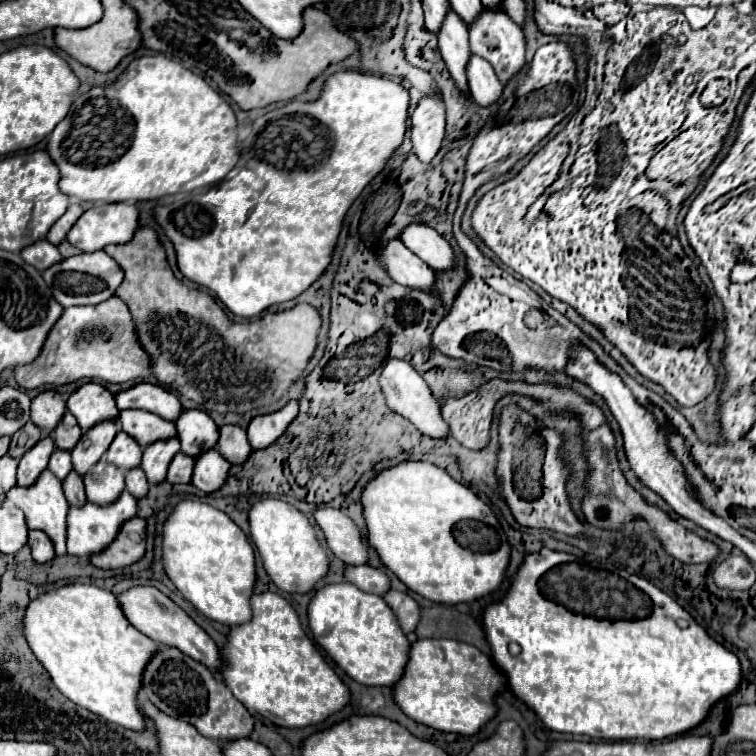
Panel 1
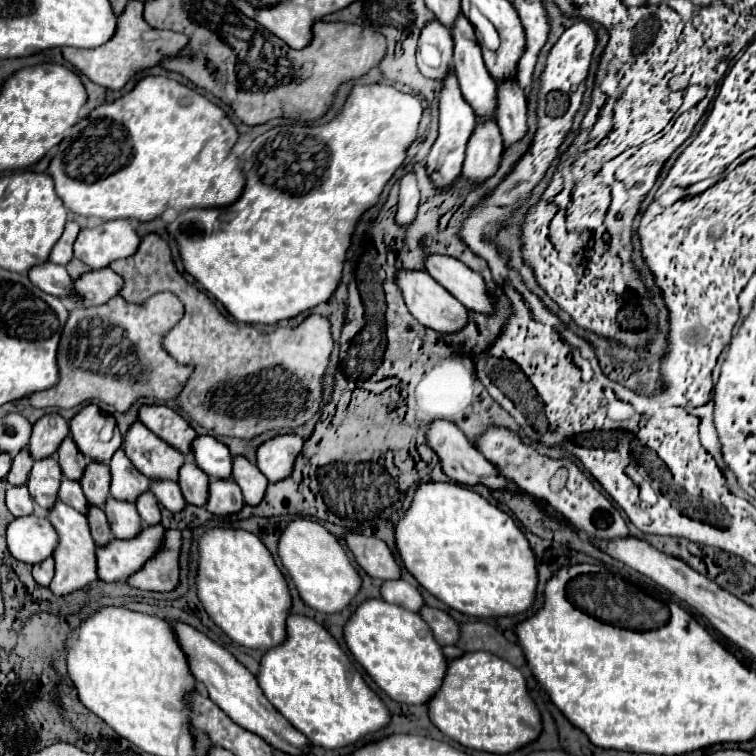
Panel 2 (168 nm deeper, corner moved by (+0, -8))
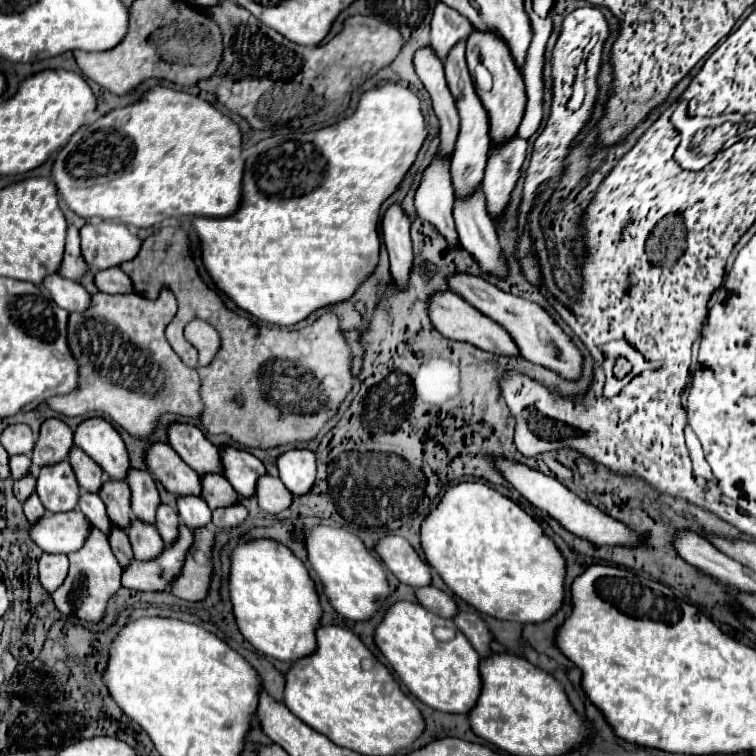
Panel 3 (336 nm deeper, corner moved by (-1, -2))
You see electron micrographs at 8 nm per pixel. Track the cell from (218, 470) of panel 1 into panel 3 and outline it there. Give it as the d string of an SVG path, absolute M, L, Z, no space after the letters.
M243 504L231 506L231 508L221 508L221 510L213 510L213 524L221 530L231 530L235 526L239 526L243 520L247 518L247 508Z

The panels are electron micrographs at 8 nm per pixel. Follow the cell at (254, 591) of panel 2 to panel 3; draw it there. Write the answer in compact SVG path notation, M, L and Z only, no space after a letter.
M263 538L237 546L231 562L229 588L237 626L245 640L259 652L277 660L297 662L317 650L315 630L323 616L319 594L305 562L285 544Z

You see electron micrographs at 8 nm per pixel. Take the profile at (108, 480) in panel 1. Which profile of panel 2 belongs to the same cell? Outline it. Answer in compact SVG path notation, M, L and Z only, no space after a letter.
M108 496L102 510L106 512L110 532L116 538L120 538L120 540L134 538L140 532L142 520L140 520L134 504L122 504L122 500L114 500L112 496Z

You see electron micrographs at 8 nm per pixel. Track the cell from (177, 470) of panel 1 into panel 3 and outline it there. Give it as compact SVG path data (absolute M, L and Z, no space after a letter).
M217 474L201 476L201 484L203 484L203 500L207 502L211 510L221 508L221 506L233 506L235 502L241 502L233 486Z

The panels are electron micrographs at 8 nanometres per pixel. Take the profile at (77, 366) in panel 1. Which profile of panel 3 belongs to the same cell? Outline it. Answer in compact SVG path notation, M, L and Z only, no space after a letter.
M163 290L159 298L147 300L135 292L131 294L95 294L93 306L85 312L69 316L67 338L73 356L79 362L79 388L67 396L53 396L47 404L65 416L83 416L89 412L105 412L131 436L143 440L151 438L163 414L177 414L183 418L201 418L203 400L199 394L201 380L197 370L187 368L183 360L173 352L165 338L165 328L177 312L177 300L169 290Z

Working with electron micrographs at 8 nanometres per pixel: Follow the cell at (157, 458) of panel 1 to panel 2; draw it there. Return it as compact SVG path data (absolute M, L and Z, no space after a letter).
M150 480L150 492L170 512L180 512L186 506L186 500L182 498L182 492L180 492L176 482L170 482L170 480Z

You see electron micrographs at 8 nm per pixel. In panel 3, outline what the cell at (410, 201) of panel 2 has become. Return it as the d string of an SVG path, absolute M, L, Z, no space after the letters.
M395 204L383 216L383 242L391 260L391 278L399 290L399 284L407 284L413 266L413 250L409 236L411 220L405 216L403 208Z

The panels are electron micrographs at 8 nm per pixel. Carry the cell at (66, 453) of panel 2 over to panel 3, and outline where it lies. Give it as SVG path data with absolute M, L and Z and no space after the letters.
M73 448L71 454L69 454L69 462L75 470L75 476L81 484L83 490L87 492L99 492L101 486L103 486L103 470L97 466L97 462L93 458L89 458L83 450L79 448Z

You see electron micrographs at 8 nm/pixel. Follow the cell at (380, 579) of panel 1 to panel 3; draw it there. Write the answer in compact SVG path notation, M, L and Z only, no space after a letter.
M425 586L421 590L415 590L415 594L419 598L419 604L423 604L427 610L441 618L453 618L457 614L455 600L435 586Z

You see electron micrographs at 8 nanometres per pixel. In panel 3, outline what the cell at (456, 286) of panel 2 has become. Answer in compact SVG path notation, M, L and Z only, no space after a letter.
M457 274L449 278L451 288L463 296L467 302L471 302L477 310L487 314L491 320L499 322L517 342L523 358L527 358L533 364L541 364L543 368L559 374L565 380L579 380L583 372L583 354L579 348L573 344L573 340L559 328L559 324L549 316L545 308L541 308L535 302L529 302L525 298L507 294L499 290L495 284L481 276L471 276L471 274Z

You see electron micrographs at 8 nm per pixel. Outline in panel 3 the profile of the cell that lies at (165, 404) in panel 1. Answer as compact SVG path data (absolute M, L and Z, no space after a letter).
M173 424L169 428L169 442L173 450L199 474L223 476L223 462L219 450L205 438L205 434L191 424Z

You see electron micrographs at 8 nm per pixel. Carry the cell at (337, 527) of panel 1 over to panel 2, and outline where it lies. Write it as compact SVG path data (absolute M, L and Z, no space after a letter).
M348 532L344 534L344 542L350 548L356 564L368 576L378 580L400 578L400 566L390 548L382 540L358 532Z

